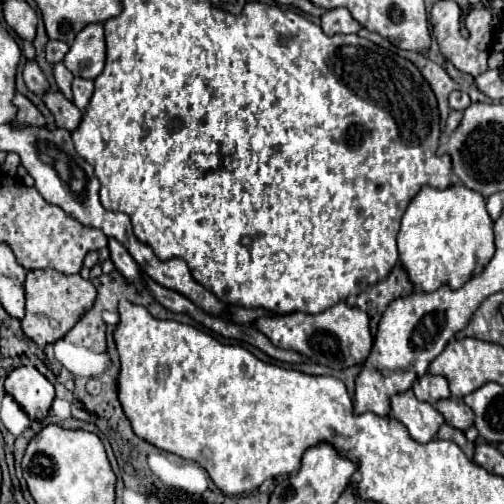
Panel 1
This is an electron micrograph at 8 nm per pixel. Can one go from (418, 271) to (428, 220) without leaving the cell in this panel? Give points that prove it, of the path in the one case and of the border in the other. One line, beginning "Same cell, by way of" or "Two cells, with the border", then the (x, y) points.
Same cell, by way of (411, 259), (426, 253)

